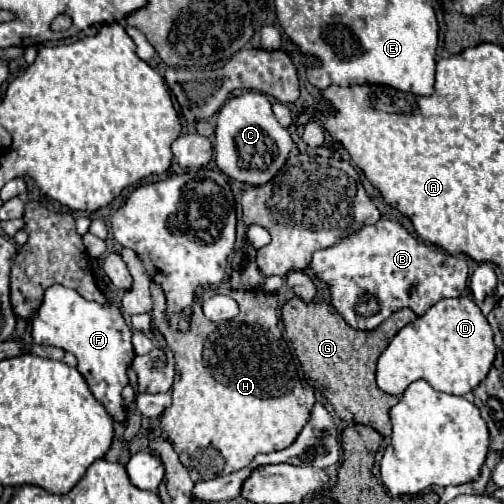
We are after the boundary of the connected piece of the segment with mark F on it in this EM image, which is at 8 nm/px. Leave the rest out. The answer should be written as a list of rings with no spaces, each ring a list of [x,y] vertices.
[[[57,284],[47,288],[45,300],[31,324],[33,342],[71,352],[79,360],[79,372],[87,380],[93,396],[107,408],[115,422],[125,424],[127,410],[121,398],[121,390],[129,384],[127,368],[131,366],[135,352],[131,346],[131,328],[125,324],[121,310],[117,306],[101,306],[97,302],[89,302],[75,290]]]

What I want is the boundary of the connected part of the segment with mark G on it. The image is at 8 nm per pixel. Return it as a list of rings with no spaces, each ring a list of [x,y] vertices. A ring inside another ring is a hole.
[[[291,298],[281,308],[281,320],[285,332],[295,348],[295,354],[301,362],[305,376],[311,380],[311,386],[331,402],[335,412],[355,424],[365,424],[375,428],[381,436],[391,436],[391,418],[389,410],[399,402],[397,396],[385,394],[375,384],[375,366],[381,352],[389,346],[391,338],[417,316],[413,310],[397,310],[389,320],[385,320],[373,332],[353,330],[329,304],[305,304],[301,298]]]

